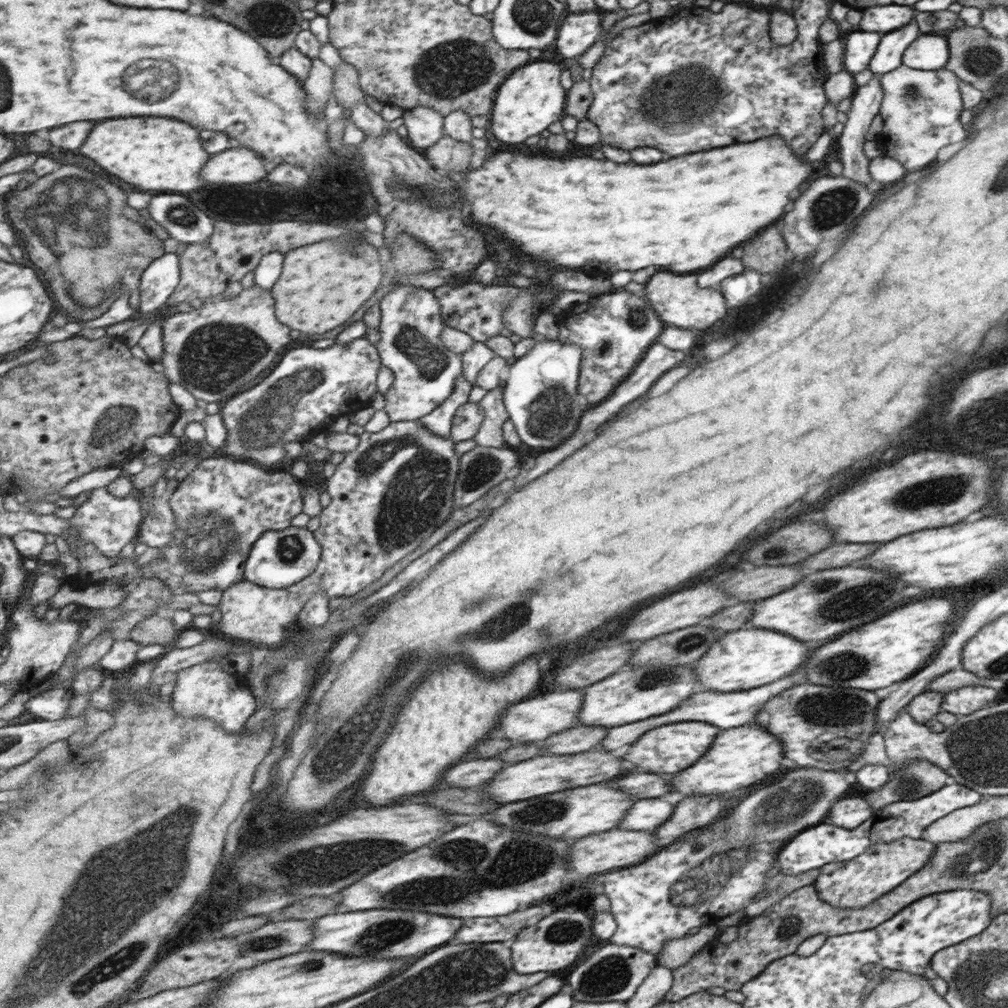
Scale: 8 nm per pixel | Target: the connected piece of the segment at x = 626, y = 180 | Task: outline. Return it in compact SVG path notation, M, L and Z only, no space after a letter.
M773 136L773 138L761 138L757 142L743 142L743 144L733 144L733 146L723 146L721 150L705 150L701 154L685 154L679 158L671 158L667 162L657 162L657 164L649 164L649 166L637 166L637 164L615 164L609 160L593 160L593 158L549 158L549 156L527 156L521 154L517 156L517 152L499 152L495 156L489 158L489 162L485 160L477 170L467 174L467 180L463 184L463 188L459 188L459 192L463 194L465 200L469 200L469 218L473 218L473 222L487 226L491 230L495 230L497 234L501 234L501 238L505 236L509 240L509 244L513 244L513 248L517 250L517 255L523 255L530 258L536 264L545 262L563 269L563 266L569 266L569 270L589 270L589 275L615 274L617 270L639 270L645 266L661 266L665 270L671 272L693 272L697 268L707 268L711 264L715 264L719 258L723 258L727 254L727 250L735 248L741 242L751 240L759 230L763 230L765 226L773 224L775 218L779 218L785 210L785 206L789 204L789 194L795 190L801 190L801 186L805 184L803 180L807 180L813 174L813 166L803 162L799 156L795 156L785 140L781 136Z

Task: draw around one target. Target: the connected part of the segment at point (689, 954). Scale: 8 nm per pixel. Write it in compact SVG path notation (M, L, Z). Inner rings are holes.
M705 922L695 934L684 934L684 937L664 942L663 950L656 954L656 965L669 971L684 966L714 938L715 930L714 924Z

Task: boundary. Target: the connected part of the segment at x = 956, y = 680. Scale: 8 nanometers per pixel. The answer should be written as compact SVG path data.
M956 667L949 672L943 672L941 676L935 676L929 680L929 684L925 686L925 691L949 692L963 688L963 686L985 686L993 687L993 690L999 690L1003 686L1007 686L1004 680L995 680L990 678L979 678L975 674L966 671L963 668Z

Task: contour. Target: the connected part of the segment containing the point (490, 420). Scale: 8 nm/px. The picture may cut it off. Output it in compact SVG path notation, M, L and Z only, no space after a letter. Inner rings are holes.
M502 387L486 391L477 401L477 406L484 410L484 422L473 436L473 442L487 448L506 448L503 426L508 420L508 411L504 407Z

